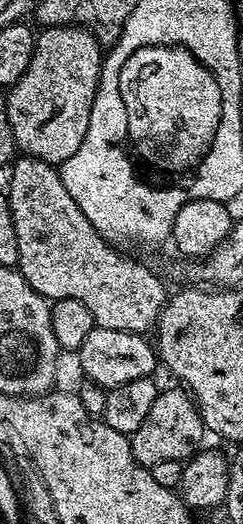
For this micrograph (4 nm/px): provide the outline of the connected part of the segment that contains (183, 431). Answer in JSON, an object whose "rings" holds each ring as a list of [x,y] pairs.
{"rings":[[[160,389],[157,400],[153,400],[153,408],[149,408],[149,416],[141,423],[141,428],[129,435],[133,456],[142,466],[150,468],[164,460],[183,462],[193,457],[204,445],[205,427],[199,409],[195,407],[195,399],[186,389],[175,389],[179,390]]]}

